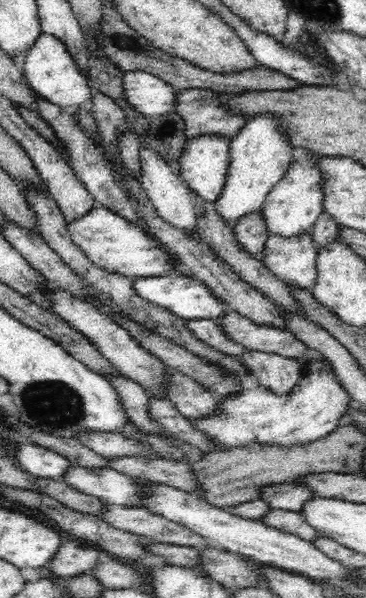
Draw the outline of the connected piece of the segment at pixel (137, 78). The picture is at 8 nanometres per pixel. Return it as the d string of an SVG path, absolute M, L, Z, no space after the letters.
M149 70L126 71L124 86L129 101L149 118L172 111L180 92L173 84Z

